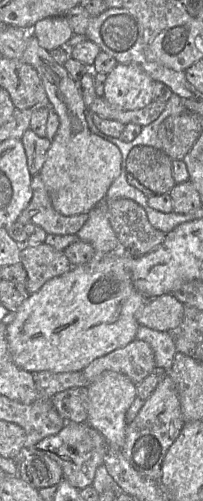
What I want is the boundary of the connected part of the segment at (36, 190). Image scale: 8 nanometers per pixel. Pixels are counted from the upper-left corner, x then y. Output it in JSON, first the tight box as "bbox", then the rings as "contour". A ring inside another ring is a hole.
{"bbox":[18,173,89,234],"contour":[[[40,173],[32,176],[33,196],[28,206],[18,217],[18,222],[42,227],[48,234],[76,234],[86,223],[89,213],[64,216],[57,212]]]}

